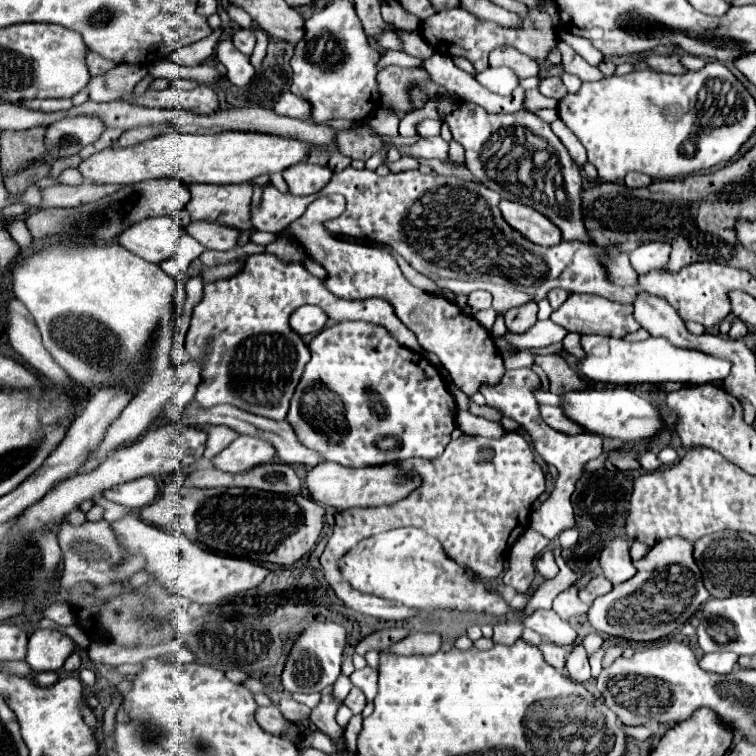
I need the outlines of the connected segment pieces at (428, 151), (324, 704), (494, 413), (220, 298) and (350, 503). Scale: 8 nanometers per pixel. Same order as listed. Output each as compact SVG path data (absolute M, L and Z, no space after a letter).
M434 136L434 138L422 138L418 140L416 144L412 146L400 146L400 150L404 154L412 154L412 156L422 156L422 158L436 158L444 164L452 164L452 166L460 166L458 162L450 160L448 156L448 144L440 138L440 136Z
M326 688L326 692L322 694L322 700L320 700L320 704L312 710L312 714L310 714L310 720L316 724L316 728L320 730L320 732L324 732L336 746L338 746L338 754L342 754L344 750L340 748L340 740L342 740L342 728L336 724L336 720L334 720L334 712L338 710L338 706L340 706L342 702L338 702L338 700L334 700L332 698L332 688Z
M470 402L470 412L474 416L482 416L482 418L488 418L488 420L494 420L494 422L502 420L502 412L496 410L496 408L492 408L492 406L488 406L488 404L486 406L478 406L478 404Z
M250 256L240 274L206 284L202 300L192 310L186 350L192 356L200 356L206 344L210 348L210 358L204 364L202 382L194 396L196 404L204 408L232 404L270 420L284 420L304 364L310 360L306 342L290 330L288 324L292 310L304 304L320 306L332 320L364 320L380 324L392 332L402 346L422 352L416 336L404 328L386 300L340 300L330 294L324 282L312 276L302 264L284 264L272 256Z
M322 462L312 470L306 470L304 484L308 494L320 506L332 506L336 510L356 508L356 506L382 506L392 504L412 492L420 480L392 464L386 466L368 466L368 468L344 468L336 462Z

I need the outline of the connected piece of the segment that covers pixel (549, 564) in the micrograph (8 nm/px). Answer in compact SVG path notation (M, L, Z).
M544 550L538 556L538 560L536 560L536 572L542 574L544 578L554 578L558 574L558 566L556 566L552 550Z

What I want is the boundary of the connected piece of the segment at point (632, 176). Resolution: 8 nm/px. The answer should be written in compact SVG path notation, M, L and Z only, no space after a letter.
M628 172L628 176L624 176L624 184L628 188L640 188L640 186L648 186L652 182L650 176L644 176L642 172Z

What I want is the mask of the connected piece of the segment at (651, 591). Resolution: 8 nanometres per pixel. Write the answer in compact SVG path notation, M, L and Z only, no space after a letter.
M668 538L668 540L660 540L644 558L636 560L636 576L632 576L632 580L614 586L608 594L594 600L594 604L588 610L588 622L594 630L610 636L626 638L632 642L654 642L672 634L708 598L710 594L700 580L700 568L692 558L692 544L684 538Z

